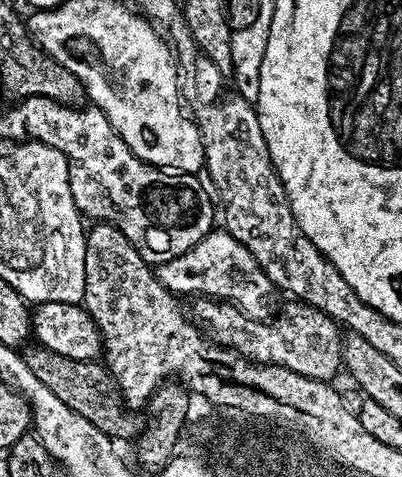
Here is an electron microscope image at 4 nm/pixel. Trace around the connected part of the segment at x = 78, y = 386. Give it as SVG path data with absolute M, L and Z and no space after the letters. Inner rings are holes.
M39 345L25 346L22 354L26 365L30 365L34 377L42 381L62 401L62 405L70 405L78 417L86 417L94 429L102 429L102 433L113 441L119 439L135 440L142 430L140 419L133 408L124 404L120 386L116 384L115 377L108 372L107 366L100 361L74 361L70 357L62 357L50 349Z

